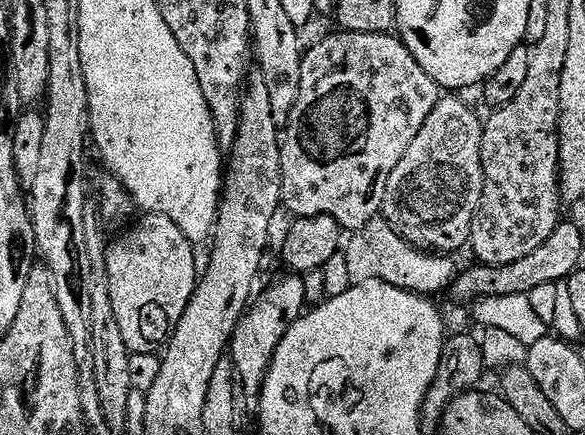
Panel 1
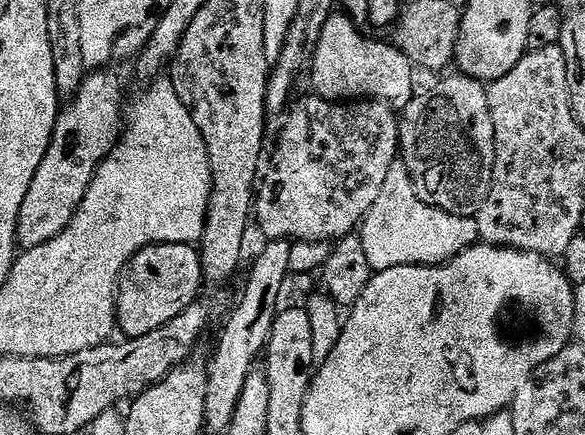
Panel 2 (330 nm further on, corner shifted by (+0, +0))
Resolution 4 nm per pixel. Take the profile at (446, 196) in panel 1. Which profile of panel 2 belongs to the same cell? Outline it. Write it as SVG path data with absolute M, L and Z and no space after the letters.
M463 74L448 76L425 96L416 94L402 109L400 121L399 159L408 168L418 196L435 208L455 216L475 217L492 189L492 171L496 157L494 122L488 101L488 89L479 80Z

